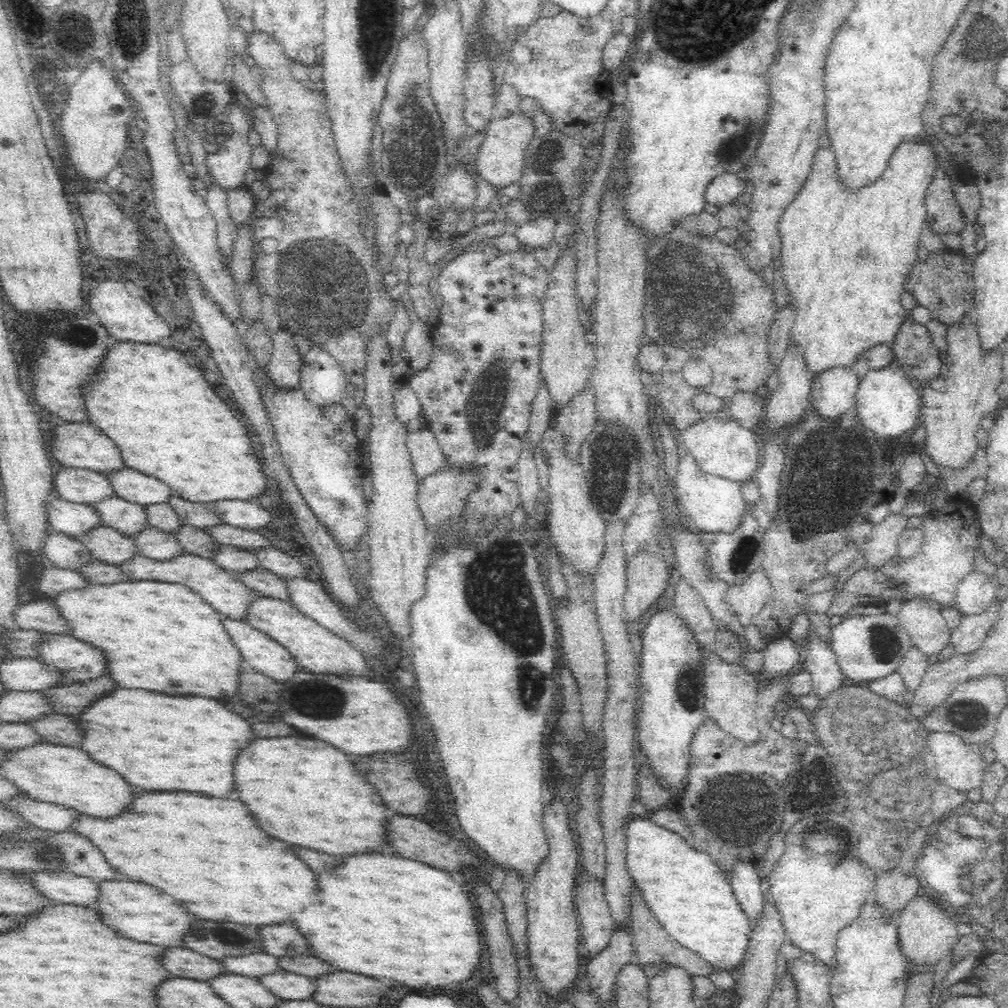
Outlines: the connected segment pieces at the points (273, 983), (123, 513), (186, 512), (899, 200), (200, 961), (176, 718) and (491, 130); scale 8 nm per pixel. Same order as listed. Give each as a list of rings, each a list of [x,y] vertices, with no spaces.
[[[288,971],[284,974],[266,976],[261,981],[272,988],[284,1000],[315,1000],[317,982],[300,974]]]
[[[120,496],[103,500],[95,506],[108,527],[118,529],[122,534],[136,538],[152,526],[146,506],[130,502]]]
[[[180,495],[172,497],[170,503],[177,509],[188,525],[201,529],[211,529],[215,526],[227,524],[227,522],[206,503],[186,500]]]
[[[906,136],[896,148],[894,148],[894,152],[892,152],[892,156],[890,156],[890,160],[888,160],[888,164],[886,164],[886,168],[884,168],[884,172],[872,182],[872,184],[864,184],[864,186],[848,186],[842,178],[840,178],[840,166],[838,166],[838,160],[836,160],[836,152],[832,150],[832,148],[816,148],[816,156],[814,156],[814,164],[812,164],[812,170],[808,173],[808,176],[806,180],[804,180],[804,184],[800,186],[800,190],[796,190],[794,192],[794,196],[792,196],[792,200],[788,202],[787,206],[784,208],[784,212],[782,212],[780,220],[779,220],[779,232],[781,233],[781,239],[782,239],[782,246],[781,246],[781,252],[780,252],[780,258],[781,258],[781,267],[780,269],[783,272],[783,278],[786,278],[785,284],[787,285],[787,289],[789,290],[789,294],[794,294],[796,296],[796,300],[798,300],[798,310],[796,310],[796,316],[798,318],[795,318],[794,324],[792,325],[792,332],[793,332],[793,338],[795,340],[799,340],[801,342],[801,345],[806,349],[806,358],[808,359],[809,367],[811,368],[811,371],[816,373],[818,370],[822,370],[822,368],[826,368],[826,366],[836,366],[836,364],[850,364],[855,360],[855,358],[858,356],[858,354],[865,352],[870,344],[876,344],[876,342],[888,342],[891,343],[894,338],[895,334],[897,333],[897,330],[899,329],[899,326],[901,323],[906,319],[906,317],[909,315],[907,311],[902,307],[899,300],[899,295],[903,292],[902,285],[900,285],[900,282],[902,282],[902,272],[905,272],[912,266],[912,262],[914,262],[914,258],[917,258],[916,255],[916,249],[917,244],[920,242],[919,240],[919,234],[922,227],[922,222],[925,220],[925,214],[926,214],[926,207],[924,206],[924,192],[926,192],[926,189],[928,188],[928,185],[932,182],[932,179],[934,178],[934,174],[936,174],[936,170],[938,170],[938,154],[936,153],[936,150],[934,150],[934,146],[926,140],[926,138],[920,138],[920,136]]]
[[[188,947],[167,949],[164,965],[174,976],[198,982],[208,983],[216,978],[222,978],[222,976],[238,974],[230,971],[224,962],[200,954]]]
[[[122,688],[122,690],[116,690],[112,696],[100,700],[100,704],[93,704],[84,716],[82,720],[86,722],[88,727],[88,734],[85,742],[81,747],[84,750],[90,750],[90,754],[94,756],[94,760],[98,762],[104,762],[112,768],[116,768],[126,780],[130,780],[132,784],[136,786],[146,786],[146,791],[162,791],[162,792],[196,792],[200,796],[208,796],[208,798],[240,798],[238,794],[238,784],[236,784],[236,760],[238,756],[258,740],[256,732],[254,732],[254,726],[244,718],[240,716],[238,712],[226,708],[224,704],[220,704],[218,700],[210,700],[210,698],[172,698],[172,696],[162,696],[156,692],[147,690],[132,690],[132,688]]]
[[[520,108],[512,110],[506,116],[492,119],[485,130],[485,136],[479,150],[474,173],[478,172],[481,177],[492,182],[496,187],[505,187],[514,181],[518,181],[523,173],[525,154],[530,141],[535,137],[536,124],[534,117]]]

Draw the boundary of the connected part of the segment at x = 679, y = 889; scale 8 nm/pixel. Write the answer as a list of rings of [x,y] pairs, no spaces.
[[[634,818],[627,828],[626,862],[629,874],[644,889],[648,905],[652,907],[652,911],[656,913],[656,917],[660,919],[660,923],[672,939],[692,949],[692,952],[697,952],[704,960],[724,969],[740,968],[743,965],[748,945],[752,940],[754,920],[744,911],[742,902],[736,899],[726,871],[712,860],[705,850],[698,850],[688,844],[686,837],[656,824],[651,819]]]

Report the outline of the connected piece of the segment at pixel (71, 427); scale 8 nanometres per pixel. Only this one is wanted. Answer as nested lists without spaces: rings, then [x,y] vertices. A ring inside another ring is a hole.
[[[61,421],[60,425],[54,430],[54,457],[60,460],[65,467],[78,467],[102,473],[113,473],[123,471],[128,468],[122,449],[114,442],[102,428],[92,422],[75,423]]]

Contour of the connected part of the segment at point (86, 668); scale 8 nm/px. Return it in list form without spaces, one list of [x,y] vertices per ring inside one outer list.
[[[76,635],[54,637],[39,656],[63,668],[74,681],[86,681],[110,674],[110,654],[101,646]]]

